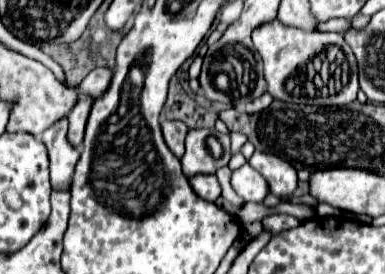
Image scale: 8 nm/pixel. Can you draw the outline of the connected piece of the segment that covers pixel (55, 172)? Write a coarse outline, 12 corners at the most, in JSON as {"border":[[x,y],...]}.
{"border":[[68,120],[42,134],[50,160],[50,182],[66,190],[80,152],[66,138]]}

